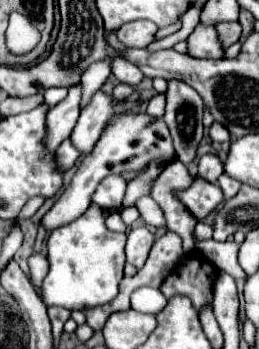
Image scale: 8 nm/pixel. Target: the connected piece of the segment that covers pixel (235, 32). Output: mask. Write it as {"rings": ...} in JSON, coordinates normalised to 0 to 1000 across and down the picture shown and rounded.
{"rings":[[[838,63],[830,86],[838,86],[861,143],[876,143],[892,126],[923,120],[923,109],[931,109],[931,69],[923,63]]]}

